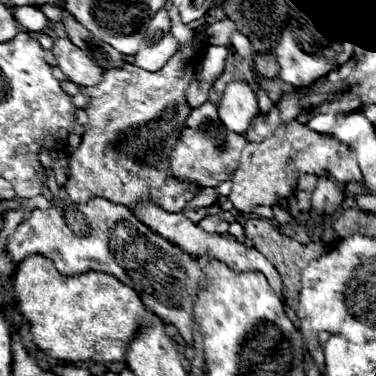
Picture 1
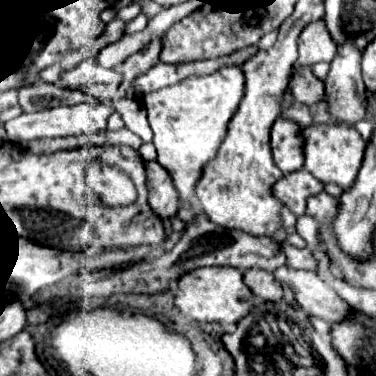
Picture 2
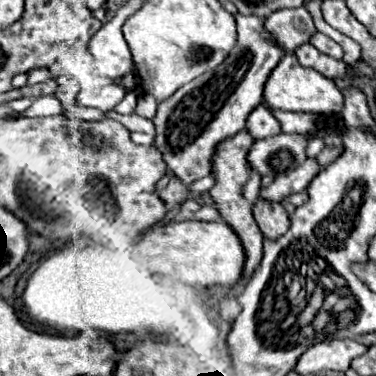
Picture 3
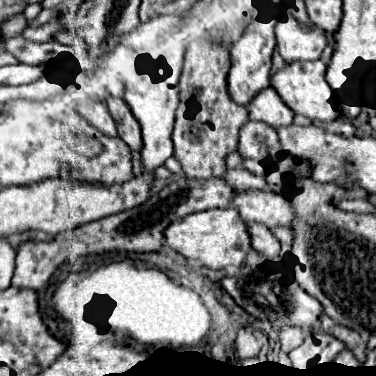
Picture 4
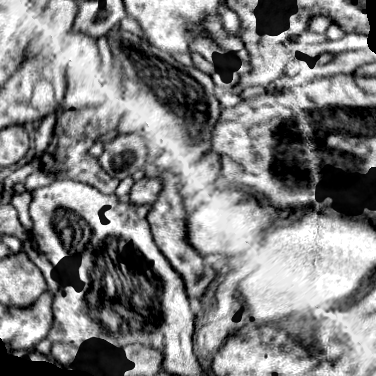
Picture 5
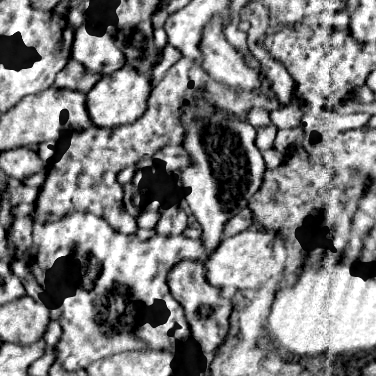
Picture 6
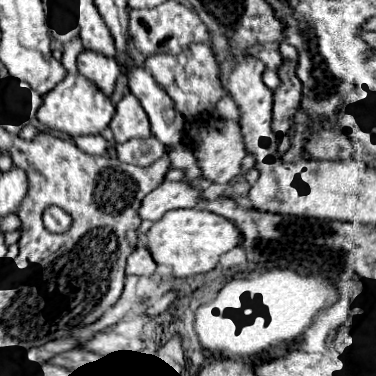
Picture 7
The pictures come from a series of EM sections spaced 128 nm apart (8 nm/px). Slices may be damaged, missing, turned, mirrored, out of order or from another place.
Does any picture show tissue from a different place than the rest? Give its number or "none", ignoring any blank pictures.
1

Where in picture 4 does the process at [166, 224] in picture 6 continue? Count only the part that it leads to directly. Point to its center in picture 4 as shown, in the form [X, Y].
[261, 239]

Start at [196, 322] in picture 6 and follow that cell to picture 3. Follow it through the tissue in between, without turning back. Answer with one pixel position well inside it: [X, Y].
[237, 184]

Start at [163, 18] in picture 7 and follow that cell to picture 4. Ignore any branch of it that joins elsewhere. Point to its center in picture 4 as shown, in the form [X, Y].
[144, 36]

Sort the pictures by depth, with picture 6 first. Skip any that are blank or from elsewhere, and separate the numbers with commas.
6, 5, 3, 2, 4, 7

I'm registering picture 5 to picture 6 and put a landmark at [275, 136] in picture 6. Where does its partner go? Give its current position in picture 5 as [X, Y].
[235, 92]

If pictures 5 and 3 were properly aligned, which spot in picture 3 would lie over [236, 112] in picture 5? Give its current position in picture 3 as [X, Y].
[135, 151]

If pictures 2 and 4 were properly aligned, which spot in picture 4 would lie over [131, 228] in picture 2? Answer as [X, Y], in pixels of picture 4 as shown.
[110, 178]

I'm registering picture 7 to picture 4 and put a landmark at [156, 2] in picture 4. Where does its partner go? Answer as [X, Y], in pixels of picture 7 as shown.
[238, 6]

